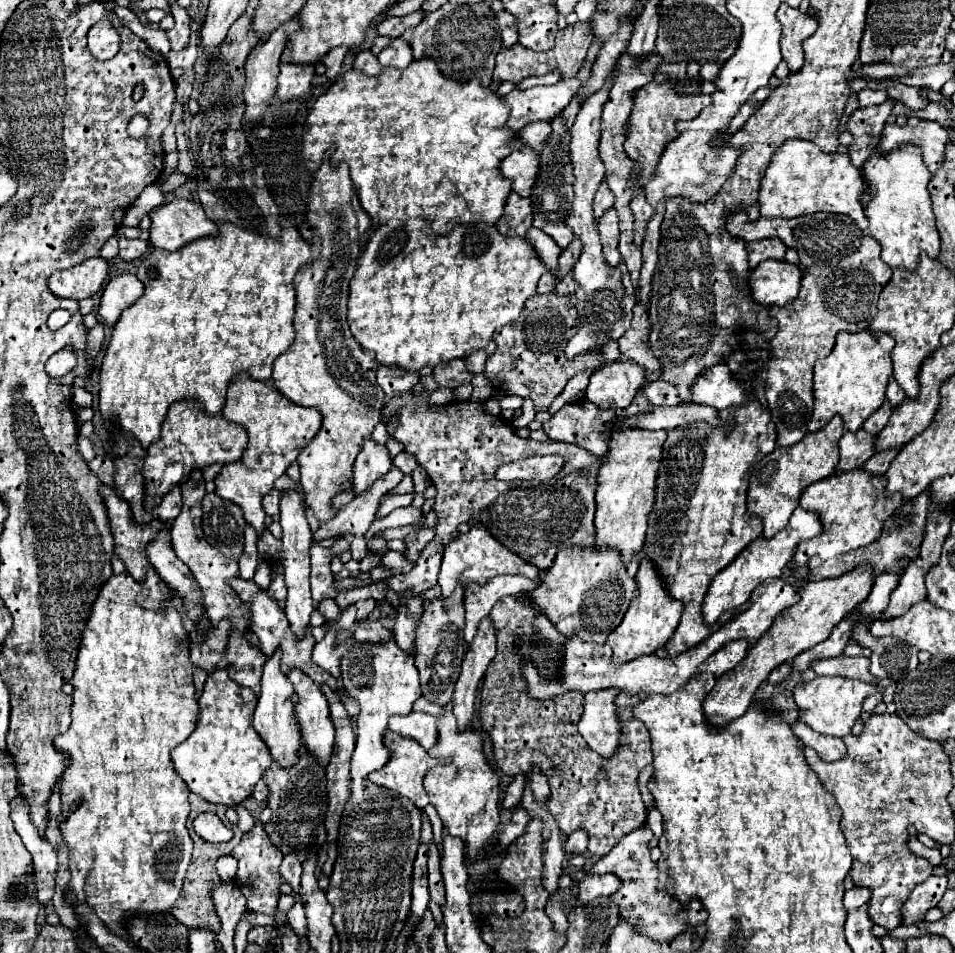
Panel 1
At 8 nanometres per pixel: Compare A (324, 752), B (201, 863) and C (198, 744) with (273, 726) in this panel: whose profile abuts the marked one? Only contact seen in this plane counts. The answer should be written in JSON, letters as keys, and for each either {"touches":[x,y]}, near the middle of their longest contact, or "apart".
{"A":{"touches":[298,728]},"B":"apart","C":{"touches":[258,732]}}

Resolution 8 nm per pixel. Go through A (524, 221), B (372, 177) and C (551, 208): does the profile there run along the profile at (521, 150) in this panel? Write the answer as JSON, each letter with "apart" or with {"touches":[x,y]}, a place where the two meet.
{"A":{"touches":[520,195]},"B":{"touches":[502,161]},"C":{"touches":[538,174]}}

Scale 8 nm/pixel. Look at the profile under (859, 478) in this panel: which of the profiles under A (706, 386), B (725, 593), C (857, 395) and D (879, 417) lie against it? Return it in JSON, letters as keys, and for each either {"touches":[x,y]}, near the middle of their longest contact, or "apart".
{"A":"apart","B":{"touches":[816,535]},"C":"apart","D":"apart"}

